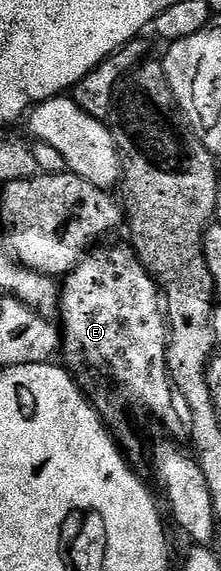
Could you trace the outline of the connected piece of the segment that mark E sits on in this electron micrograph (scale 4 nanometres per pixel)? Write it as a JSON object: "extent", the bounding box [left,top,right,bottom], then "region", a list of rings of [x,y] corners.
{"extent":[61,247,177,453],"region":[[[134,247],[99,248],[83,257],[81,263],[70,272],[61,284],[61,356],[66,367],[84,385],[100,380],[93,392],[93,403],[99,409],[99,415],[109,425],[110,431],[117,437],[118,443],[128,453],[139,448],[139,440],[131,429],[125,413],[119,409],[119,400],[111,396],[110,380],[116,380],[123,391],[123,400],[135,408],[144,408],[155,416],[167,420],[177,408],[177,393],[171,382],[167,369],[167,346],[169,333],[167,331],[167,313],[161,299],[159,285],[147,272],[147,267],[139,261]]]}

